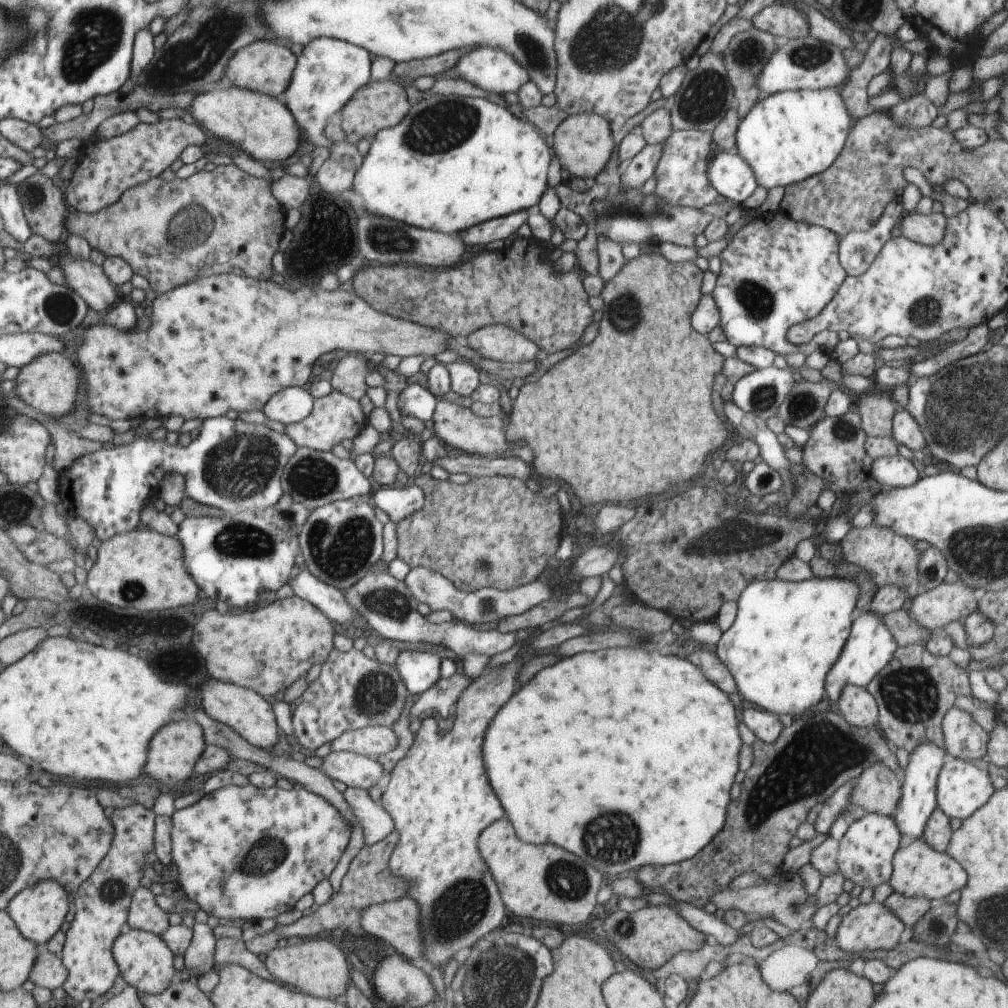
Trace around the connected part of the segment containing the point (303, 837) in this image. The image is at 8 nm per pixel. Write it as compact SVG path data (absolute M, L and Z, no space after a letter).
M222 786L205 794L196 804L172 814L172 863L178 869L181 890L200 906L212 921L222 918L245 921L276 919L294 909L306 894L312 893L322 880L329 878L338 866L349 844L351 830L338 810L322 796L304 788L284 790L245 786Z

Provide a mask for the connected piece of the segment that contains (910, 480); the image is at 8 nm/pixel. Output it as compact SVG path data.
M900 455L882 457L872 462L871 477L881 488L907 488L921 479L912 460Z

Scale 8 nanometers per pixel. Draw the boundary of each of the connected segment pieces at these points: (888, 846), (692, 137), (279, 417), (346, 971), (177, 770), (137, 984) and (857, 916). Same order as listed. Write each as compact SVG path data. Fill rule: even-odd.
M868 813L864 817L851 818L849 828L839 841L837 864L839 873L844 879L851 880L863 889L889 883L893 872L893 858L899 850L902 835L895 820L891 816L878 813Z
M680 130L673 132L664 146L664 154L656 168L656 194L674 206L704 208L712 204L722 204L726 198L721 196L708 180L707 165L714 150L712 133L700 130Z
M289 387L276 392L262 411L271 420L280 424L295 424L304 420L313 410L315 399L306 388Z
M314 939L284 948L274 948L267 953L265 966L276 980L300 988L304 994L343 1001L351 978L348 954L337 940Z
M175 719L166 724L161 731L153 737L152 745L149 748L146 774L151 778L160 780L165 786L183 786L186 780L196 770L194 766L204 755L204 736L202 726L191 720Z
M128 929L122 934L114 944L114 957L117 958L118 965L121 966L122 978L134 986L137 992L146 992L149 994L160 994L164 992L172 978L174 978L174 954L168 950L166 942L162 942L158 936L146 930Z
M875 901L870 904L860 904L842 918L836 934L837 944L842 951L858 954L865 950L892 950L900 941L905 930L905 923L892 910L888 910L883 903Z

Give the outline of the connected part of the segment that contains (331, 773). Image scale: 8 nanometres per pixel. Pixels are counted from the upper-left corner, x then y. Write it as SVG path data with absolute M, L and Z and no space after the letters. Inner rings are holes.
M329 751L319 767L332 781L343 782L348 787L370 790L382 778L382 766L376 759L347 751Z

